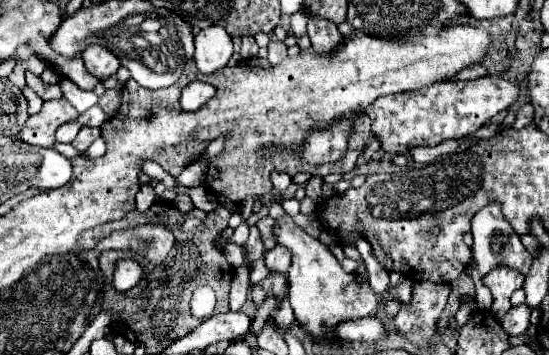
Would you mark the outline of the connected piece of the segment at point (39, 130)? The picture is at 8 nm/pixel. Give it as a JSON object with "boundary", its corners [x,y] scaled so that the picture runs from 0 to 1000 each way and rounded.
{"boundary":[[[104,279],[104,285],[82,285],[78,307],[53,330],[42,375],[35,375],[31,392],[42,392],[46,403],[100,403],[100,363],[115,346],[137,341],[140,313],[126,296],[126,285]]]}

